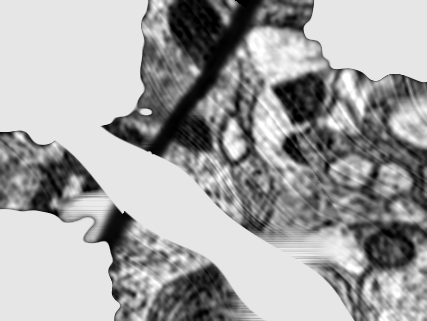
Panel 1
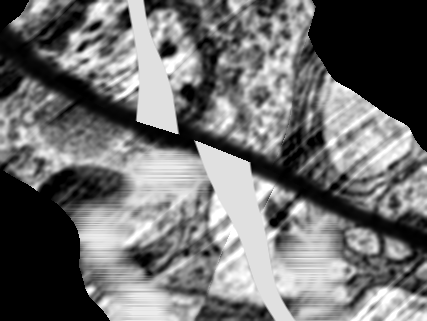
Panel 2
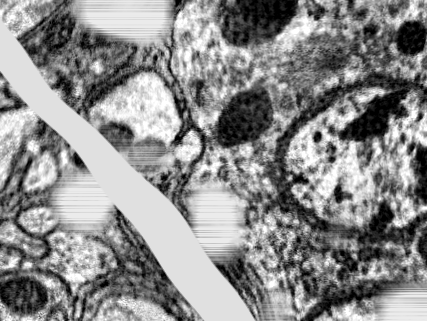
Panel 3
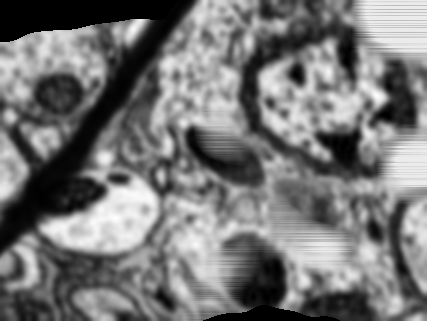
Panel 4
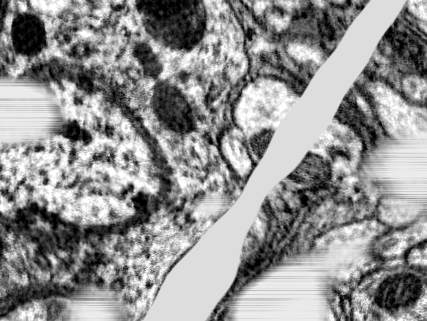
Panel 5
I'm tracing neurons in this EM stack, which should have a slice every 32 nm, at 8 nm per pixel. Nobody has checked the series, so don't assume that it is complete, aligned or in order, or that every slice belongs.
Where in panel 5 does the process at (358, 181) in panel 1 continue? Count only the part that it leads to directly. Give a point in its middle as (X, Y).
(399, 213)

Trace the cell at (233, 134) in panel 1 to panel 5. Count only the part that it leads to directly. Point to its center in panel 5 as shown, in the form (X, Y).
(235, 152)

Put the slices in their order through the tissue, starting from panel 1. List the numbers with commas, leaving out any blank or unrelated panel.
1, 4, 2, 3, 5

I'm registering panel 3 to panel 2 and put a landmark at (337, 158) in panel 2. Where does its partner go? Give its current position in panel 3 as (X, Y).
(133, 303)

